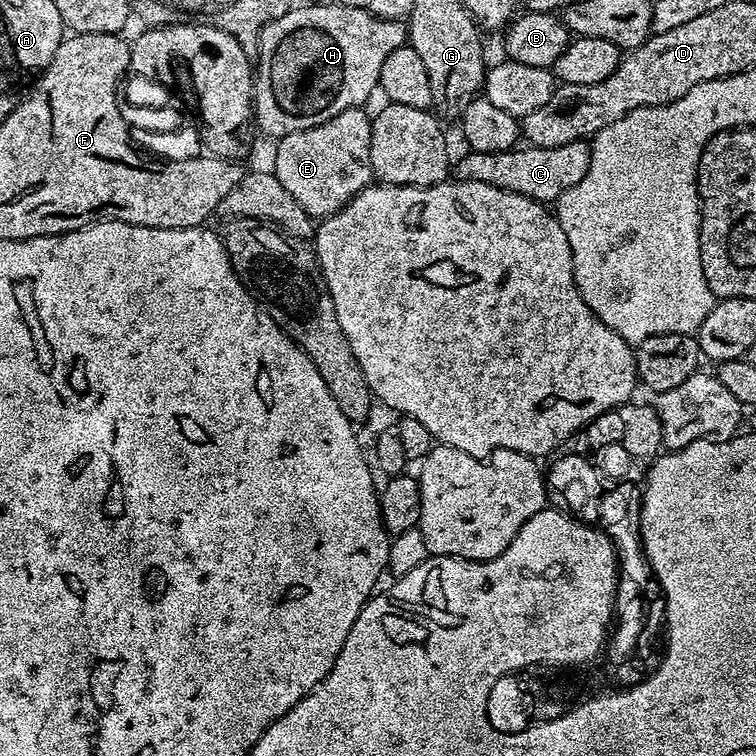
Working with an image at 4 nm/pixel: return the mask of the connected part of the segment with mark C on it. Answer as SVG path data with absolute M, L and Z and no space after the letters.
M575 140L557 148L534 148L520 146L510 152L473 152L465 151L460 161L455 161L456 180L486 182L486 186L501 188L514 194L522 194L531 200L554 202L570 186L578 186L586 178L592 153L588 140Z

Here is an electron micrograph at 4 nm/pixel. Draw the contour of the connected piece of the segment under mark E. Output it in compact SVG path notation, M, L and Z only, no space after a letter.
M363 107L342 110L322 126L298 130L275 141L278 182L290 190L298 206L313 218L332 216L346 206L364 188L373 183L370 166L370 130L372 121Z

